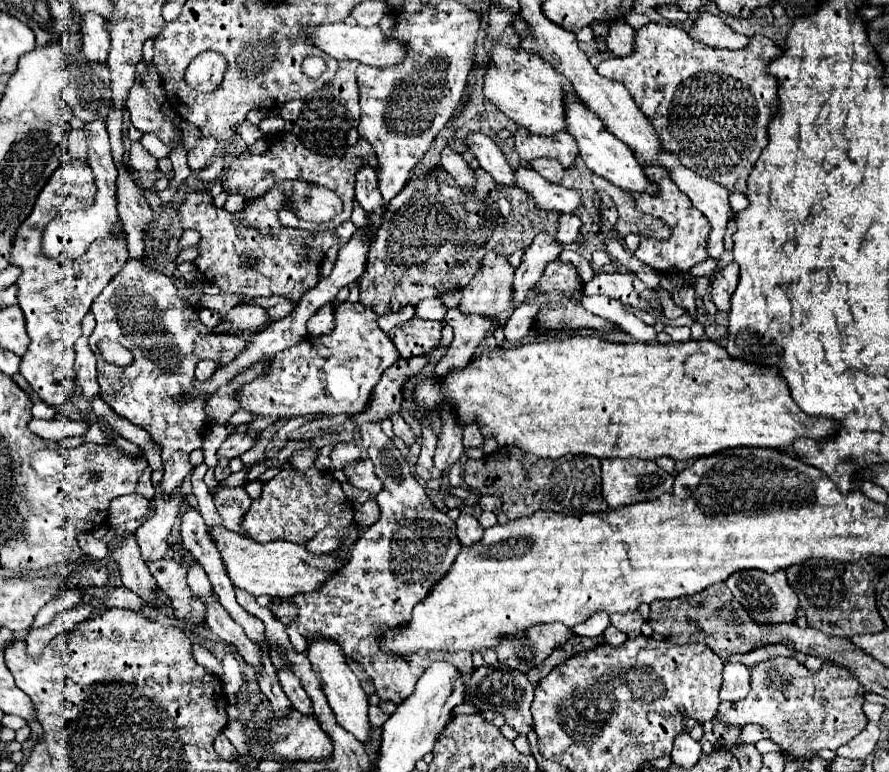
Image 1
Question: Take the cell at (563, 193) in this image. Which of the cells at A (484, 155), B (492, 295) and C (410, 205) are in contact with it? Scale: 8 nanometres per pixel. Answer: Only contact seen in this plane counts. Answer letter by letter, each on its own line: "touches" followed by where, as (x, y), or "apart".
A: touches (515, 177)
B: apart
C: touches (533, 200)

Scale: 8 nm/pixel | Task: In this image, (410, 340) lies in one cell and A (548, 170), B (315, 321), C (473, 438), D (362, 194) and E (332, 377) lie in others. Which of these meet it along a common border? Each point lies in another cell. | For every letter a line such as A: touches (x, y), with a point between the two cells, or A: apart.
A: apart
B: apart
C: apart
D: apart
E: touches (394, 345)

